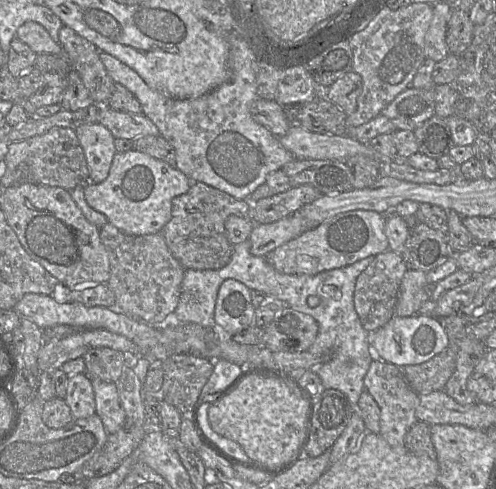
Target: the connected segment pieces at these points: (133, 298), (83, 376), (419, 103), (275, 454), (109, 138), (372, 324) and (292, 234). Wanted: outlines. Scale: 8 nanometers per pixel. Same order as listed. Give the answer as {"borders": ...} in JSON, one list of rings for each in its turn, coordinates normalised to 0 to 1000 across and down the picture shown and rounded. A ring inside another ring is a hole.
{"borders":[[[[216,454],[202,468],[202,491],[220,530],[216,583],[232,603],[228,632],[313,669],[345,665],[375,552],[345,519],[327,479],[258,481]]],[[[173,763],[135,767],[135,800],[129,814],[147,857],[177,855],[192,847],[192,808],[183,775]]],[[[823,178],[766,235],[780,239],[798,268],[835,268],[877,235],[875,184]]],[[[504,767],[470,802],[421,830],[419,859],[438,888],[476,904],[512,951],[552,965],[591,939],[625,843],[621,820],[587,781]]],[[[200,252],[163,256],[151,270],[175,329],[179,370],[190,376],[208,372],[236,313],[230,278]]],[[[788,511],[762,519],[748,540],[722,564],[714,595],[714,626],[732,669],[756,679],[796,644],[806,581],[819,546],[804,517]]],[[[589,440],[542,458],[514,458],[504,479],[506,519],[536,524],[621,472],[621,452]]]]}

